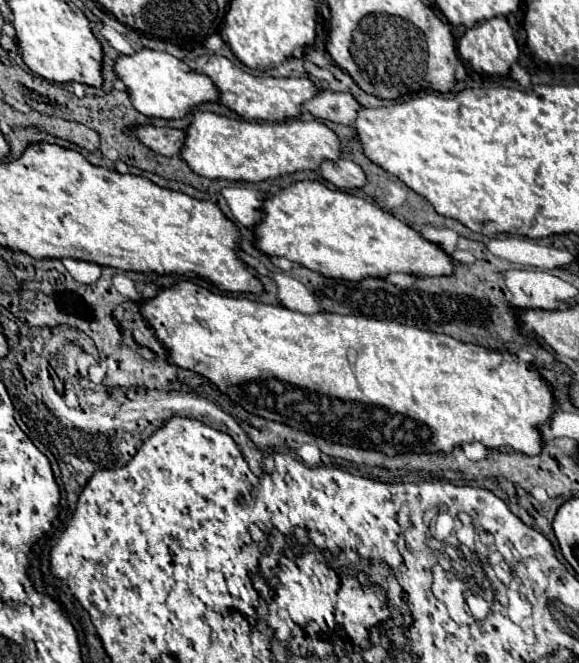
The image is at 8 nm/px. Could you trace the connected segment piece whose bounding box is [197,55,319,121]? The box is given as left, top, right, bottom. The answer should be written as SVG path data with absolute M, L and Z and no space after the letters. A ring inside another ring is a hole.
M203 55L197 59L197 71L205 73L207 77L213 79L213 83L221 91L221 103L239 113L245 119L253 121L285 121L301 115L301 107L305 101L313 99L319 89L313 85L309 79L277 79L277 77L257 77L241 67L233 65L227 57L219 55Z

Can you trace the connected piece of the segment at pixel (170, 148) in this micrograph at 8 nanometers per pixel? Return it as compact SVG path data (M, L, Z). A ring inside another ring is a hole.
M137 127L135 133L139 135L141 143L147 145L149 149L153 149L155 153L161 155L179 155L183 141L185 141L185 133L181 129L171 129L171 127Z

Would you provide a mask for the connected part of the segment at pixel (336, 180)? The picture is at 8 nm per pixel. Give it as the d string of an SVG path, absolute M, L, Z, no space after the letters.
M339 159L339 161L323 161L319 167L319 173L333 183L339 189L353 189L353 187L363 187L367 183L365 171L349 161L349 159Z

